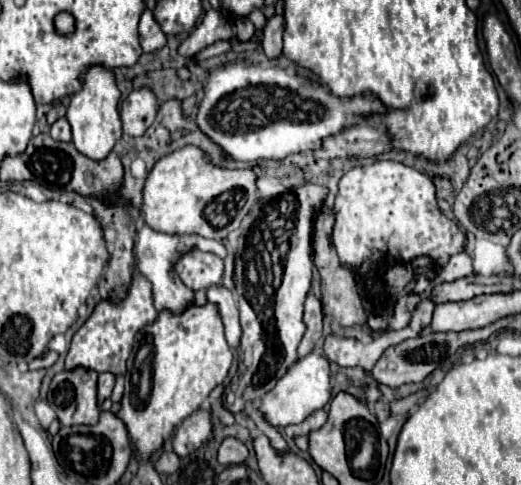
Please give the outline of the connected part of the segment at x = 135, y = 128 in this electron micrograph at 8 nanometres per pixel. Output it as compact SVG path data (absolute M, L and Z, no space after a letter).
M143 86L133 90L123 102L121 102L121 122L123 132L129 136L139 136L151 122L155 120L157 112L157 98L151 88Z

